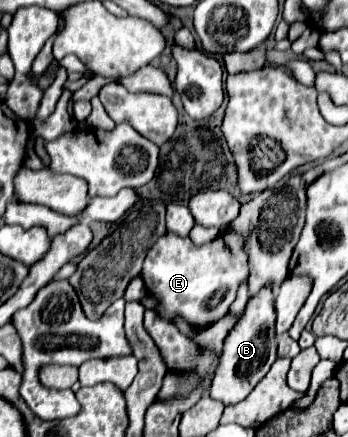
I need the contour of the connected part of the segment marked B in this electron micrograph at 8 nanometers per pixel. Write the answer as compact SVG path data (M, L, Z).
M266 286L258 294L248 298L244 316L228 332L224 340L222 358L220 358L216 376L212 380L210 396L216 400L222 400L226 406L244 400L254 390L254 386L268 374L270 366L278 358L276 350L278 346L274 338L274 292L270 286Z

